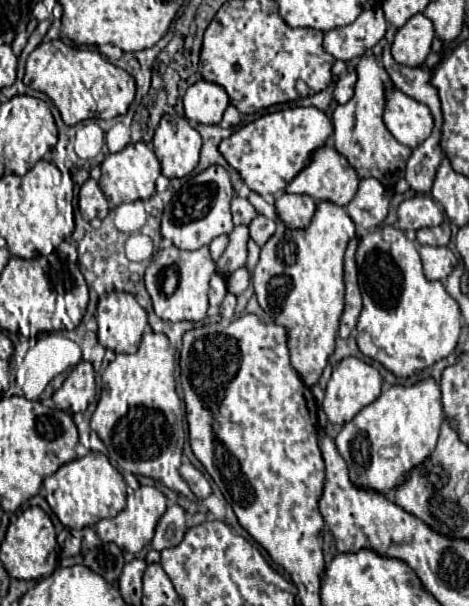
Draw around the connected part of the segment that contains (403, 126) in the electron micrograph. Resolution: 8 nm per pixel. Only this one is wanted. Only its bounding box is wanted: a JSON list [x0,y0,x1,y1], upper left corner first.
[385,87,433,149]

